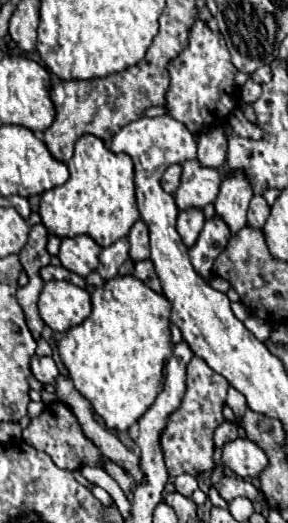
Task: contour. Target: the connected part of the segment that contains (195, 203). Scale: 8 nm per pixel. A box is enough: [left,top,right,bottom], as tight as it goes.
[175,159,223,207]

